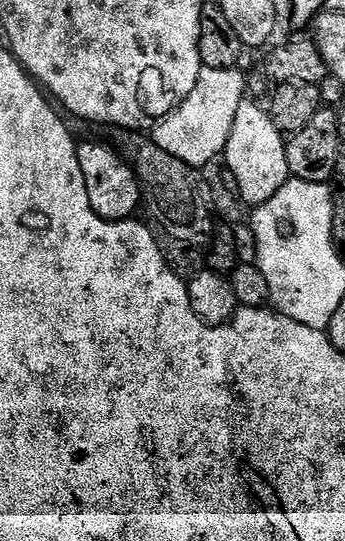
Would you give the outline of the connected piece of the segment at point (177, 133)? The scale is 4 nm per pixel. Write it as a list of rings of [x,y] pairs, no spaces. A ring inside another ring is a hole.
[[[240,69],[206,70],[199,72],[199,80],[195,80],[195,88],[191,88],[191,96],[183,100],[176,110],[161,119],[155,127],[155,140],[163,152],[171,152],[171,156],[179,156],[188,166],[205,168],[208,162],[222,157],[225,145],[235,122],[235,112],[246,101],[245,78]]]

